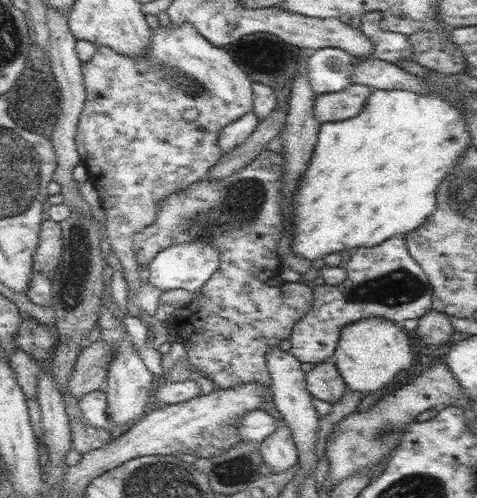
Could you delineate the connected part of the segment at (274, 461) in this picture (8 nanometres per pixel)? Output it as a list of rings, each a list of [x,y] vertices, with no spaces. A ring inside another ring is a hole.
[[[282,416],[280,419],[276,418],[276,421],[278,421],[276,432],[264,439],[259,446],[264,464],[268,464],[274,474],[292,468],[298,460],[298,448],[294,444],[288,424]]]

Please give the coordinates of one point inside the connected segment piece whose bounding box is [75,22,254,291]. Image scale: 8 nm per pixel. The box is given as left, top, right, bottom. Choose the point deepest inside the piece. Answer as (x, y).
(138, 148)

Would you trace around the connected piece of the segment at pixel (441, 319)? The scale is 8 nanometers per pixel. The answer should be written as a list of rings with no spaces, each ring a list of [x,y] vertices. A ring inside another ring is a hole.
[[[430,309],[418,319],[417,333],[426,344],[440,346],[455,332],[454,325],[446,313]]]

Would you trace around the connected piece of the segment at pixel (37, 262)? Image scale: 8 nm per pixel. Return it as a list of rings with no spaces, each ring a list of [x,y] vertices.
[[[46,220],[40,227],[38,247],[34,251],[33,269],[44,271],[50,278],[62,262],[62,230],[58,222]]]

